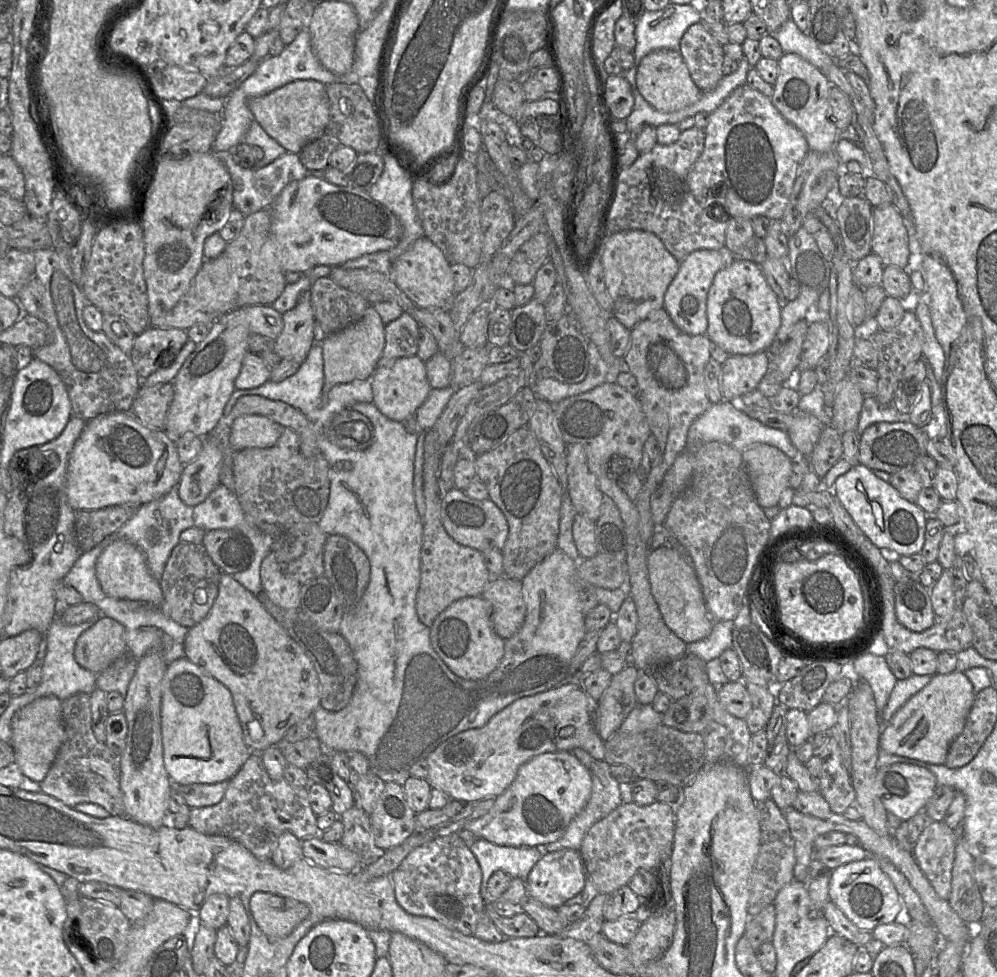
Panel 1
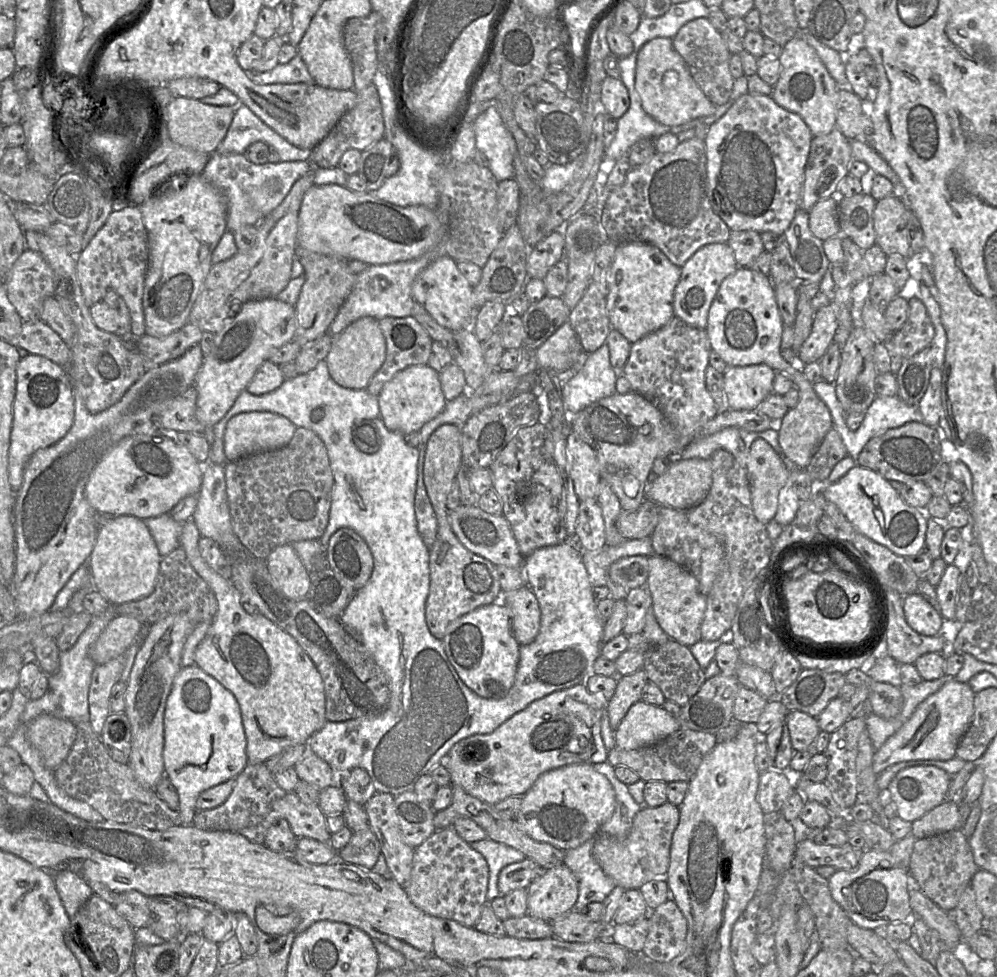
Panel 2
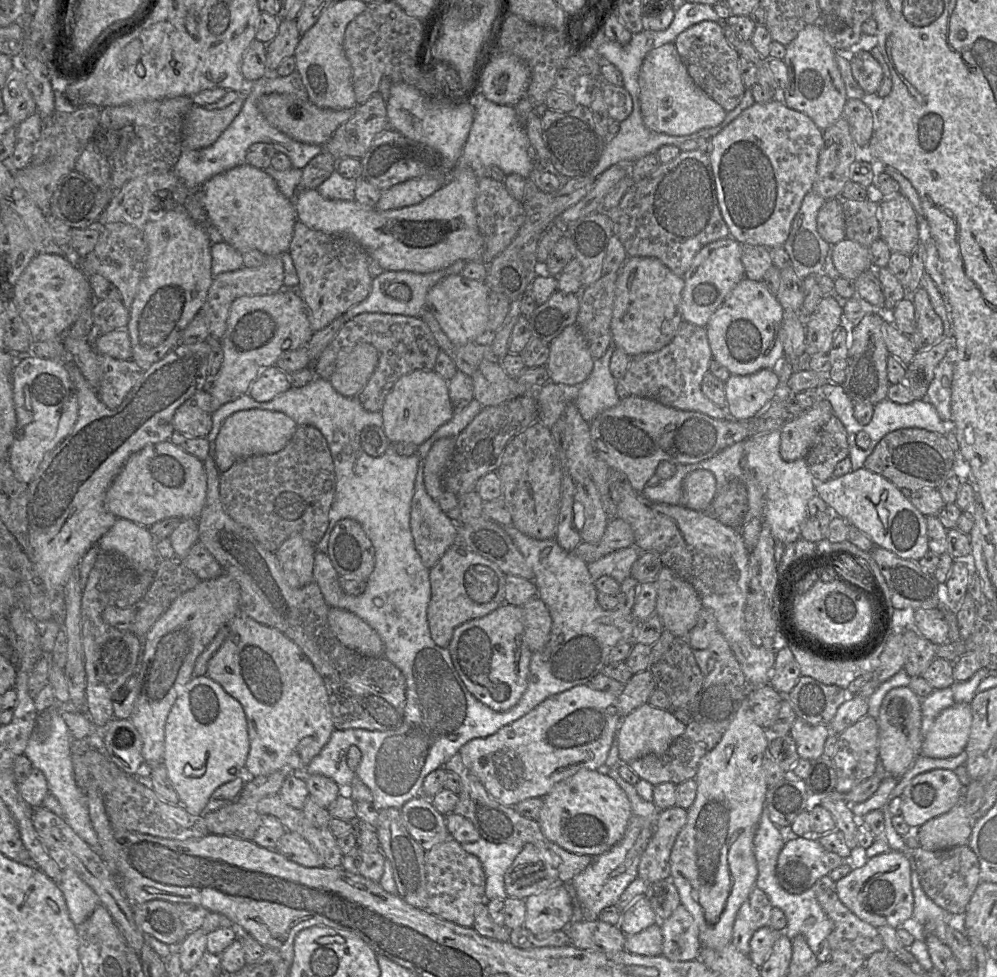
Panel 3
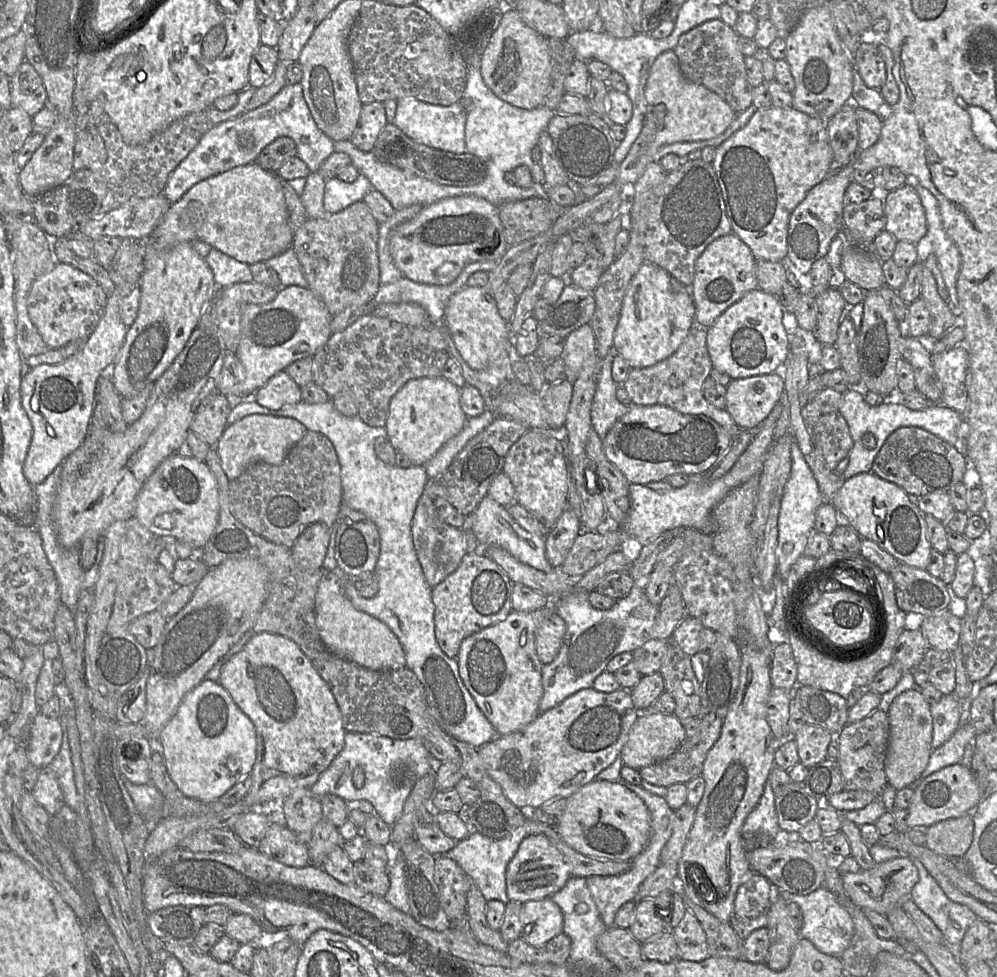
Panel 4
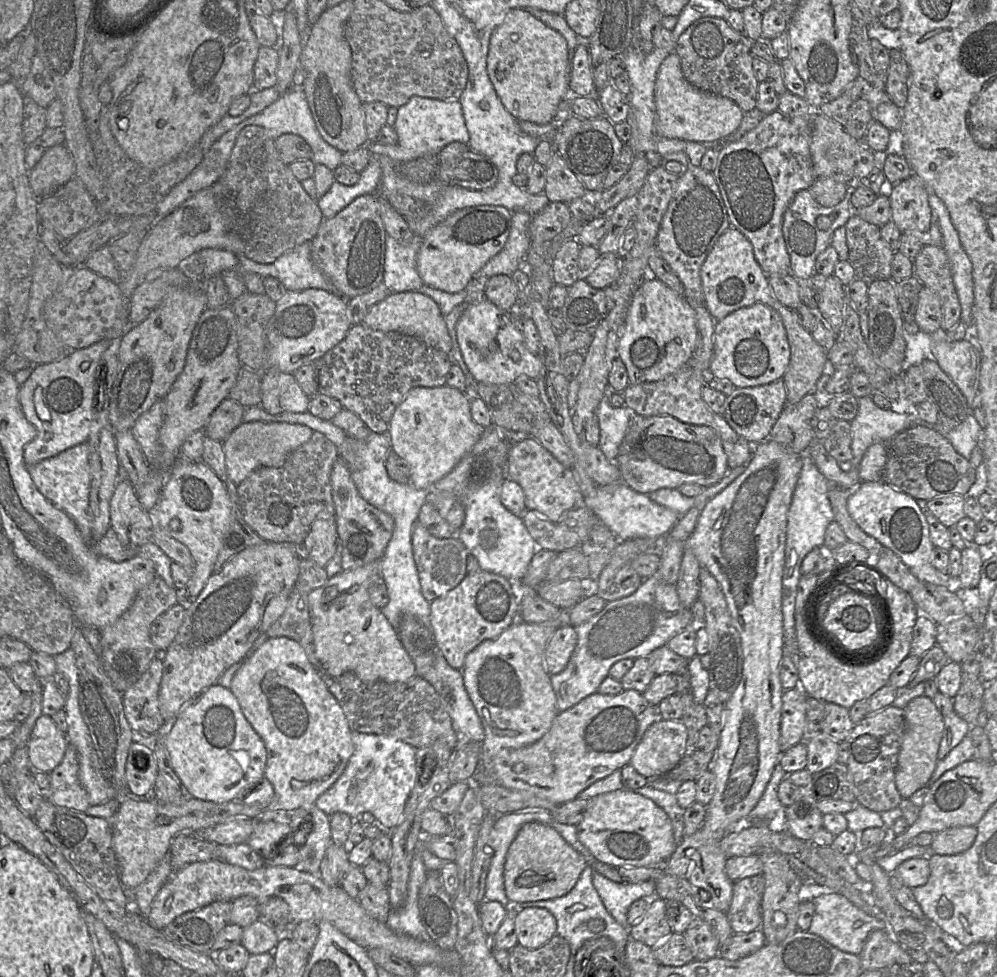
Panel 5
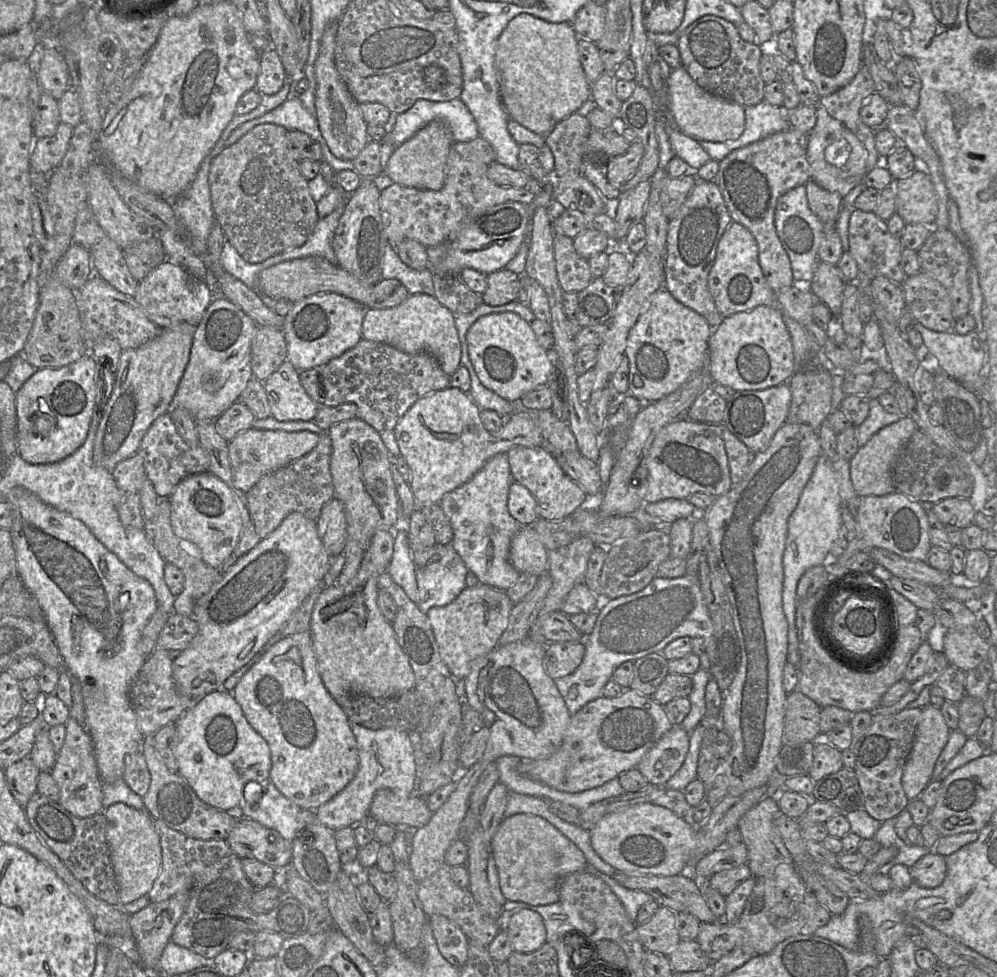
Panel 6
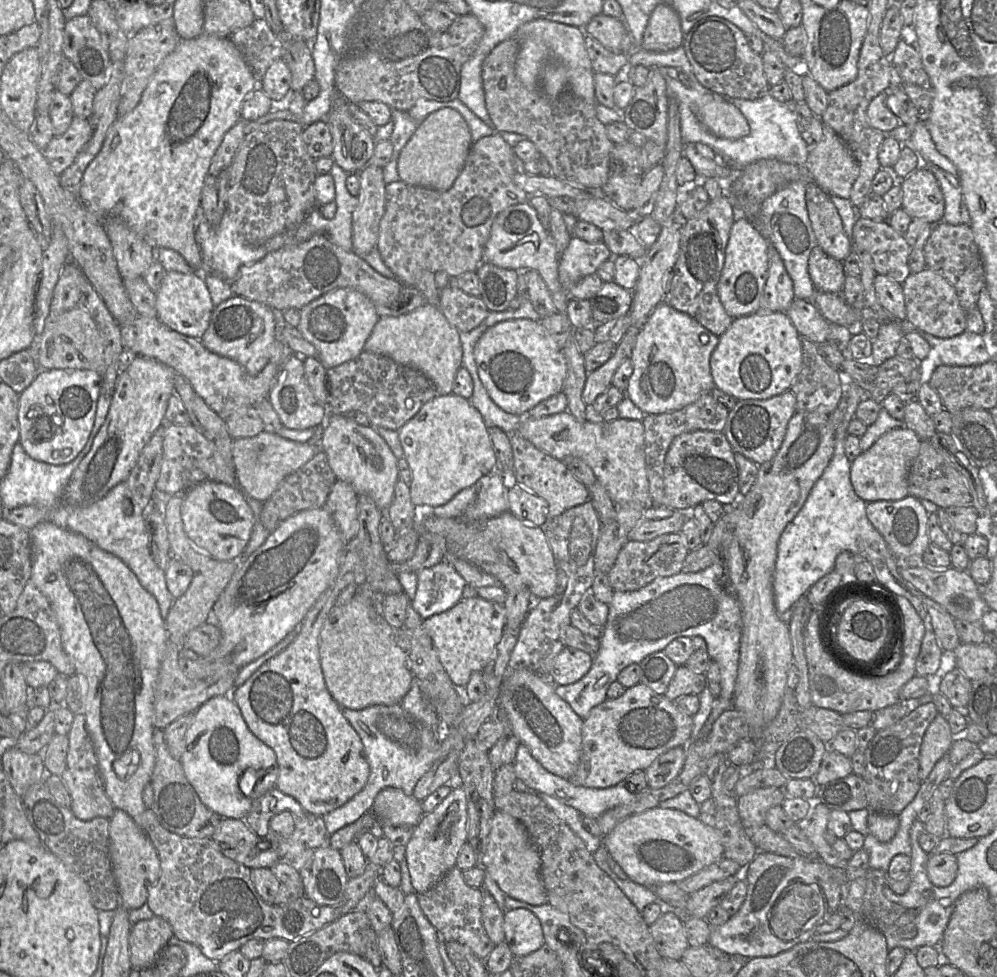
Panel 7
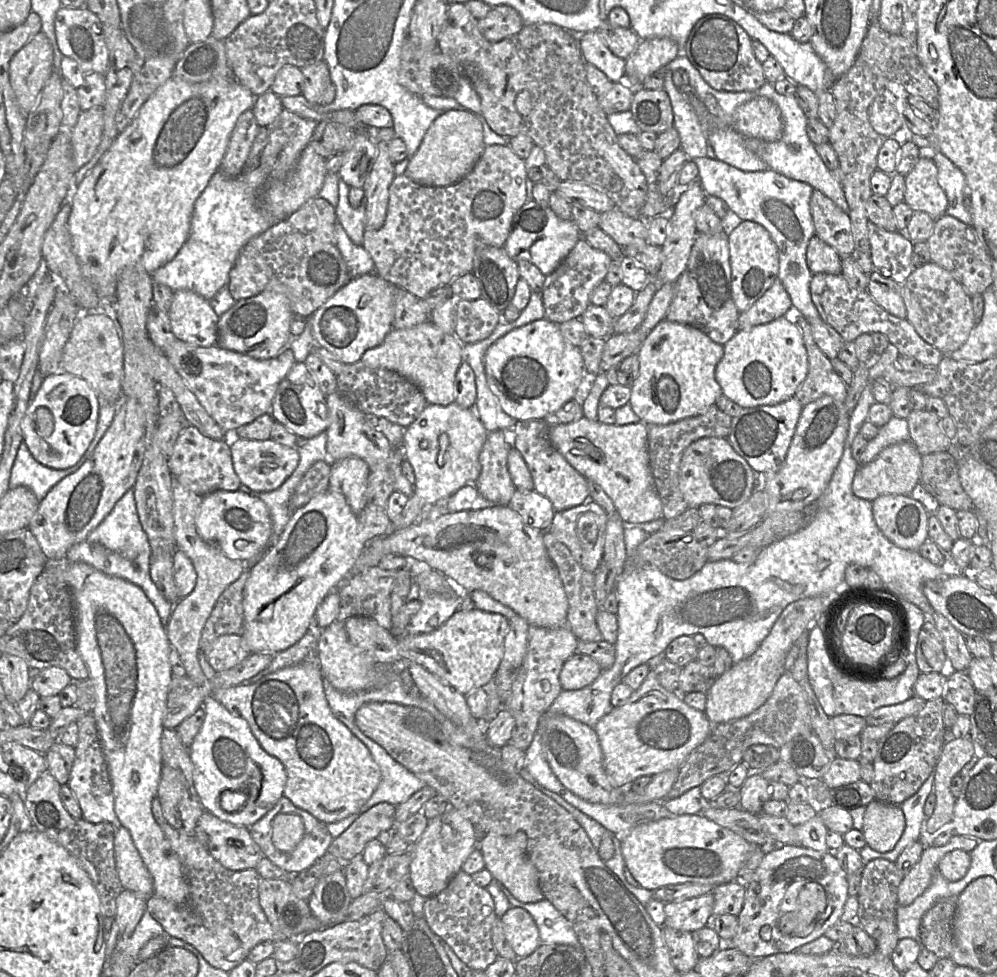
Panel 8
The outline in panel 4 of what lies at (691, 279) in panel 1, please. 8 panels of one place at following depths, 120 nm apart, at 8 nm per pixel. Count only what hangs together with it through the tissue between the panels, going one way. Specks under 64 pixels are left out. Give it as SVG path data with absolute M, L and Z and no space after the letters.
M733 232L712 241L695 262L694 280L690 287L696 325L709 328L728 307L748 291L758 288L755 267L756 258L751 249Z

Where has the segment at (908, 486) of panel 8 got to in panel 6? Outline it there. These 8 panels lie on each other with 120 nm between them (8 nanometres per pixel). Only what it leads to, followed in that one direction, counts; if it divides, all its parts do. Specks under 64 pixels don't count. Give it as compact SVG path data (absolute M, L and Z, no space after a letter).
M902 417L898 422L879 430L859 448L850 460L850 477L859 497L884 496L896 491L892 481L892 469L900 450L916 429L918 428L912 419Z

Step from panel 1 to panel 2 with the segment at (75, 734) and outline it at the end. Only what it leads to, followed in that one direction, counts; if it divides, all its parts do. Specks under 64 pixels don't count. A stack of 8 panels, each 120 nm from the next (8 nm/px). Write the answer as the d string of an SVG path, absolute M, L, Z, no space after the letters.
M89 721L73 724L77 730L75 742L67 758L54 770L58 786L67 795L88 803L107 821L159 831L182 824L178 810L171 809L155 789L143 787L127 764L111 758Z

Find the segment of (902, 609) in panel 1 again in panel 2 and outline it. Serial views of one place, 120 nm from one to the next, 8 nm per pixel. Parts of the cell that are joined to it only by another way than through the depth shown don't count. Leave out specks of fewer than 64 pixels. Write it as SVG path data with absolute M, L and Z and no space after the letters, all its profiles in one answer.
M914 593L906 597L903 597L903 610L907 623L918 634L924 636L935 636L940 632L946 633L946 631L942 631L944 619L942 618L941 614L920 594Z

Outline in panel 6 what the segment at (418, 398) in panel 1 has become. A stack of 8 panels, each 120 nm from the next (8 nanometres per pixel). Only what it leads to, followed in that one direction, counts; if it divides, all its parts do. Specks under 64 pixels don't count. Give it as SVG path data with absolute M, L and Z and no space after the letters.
M447 387L419 398L396 424L394 435L411 470L410 487L420 505L439 503L442 497L473 477L498 453L512 447L542 447L543 436L525 413L505 417L498 435L490 434L480 419L480 408L468 393Z

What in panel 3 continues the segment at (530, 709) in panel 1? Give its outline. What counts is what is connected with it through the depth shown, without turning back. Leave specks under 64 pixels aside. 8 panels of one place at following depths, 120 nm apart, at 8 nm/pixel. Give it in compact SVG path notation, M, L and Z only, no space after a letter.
M579 685L549 697L494 735L470 740L458 753L464 765L480 780L494 800L513 807L528 798L544 797L557 782L582 768L601 768L607 760L623 718L618 708L618 694L594 690L589 685Z

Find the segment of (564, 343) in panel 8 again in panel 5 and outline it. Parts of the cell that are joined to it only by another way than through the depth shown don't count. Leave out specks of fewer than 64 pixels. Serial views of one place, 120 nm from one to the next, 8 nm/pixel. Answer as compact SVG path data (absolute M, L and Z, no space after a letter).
M486 298L466 306L456 324L456 335L463 359L476 382L513 383L521 374L536 380L541 373L540 358L527 348L521 323Z

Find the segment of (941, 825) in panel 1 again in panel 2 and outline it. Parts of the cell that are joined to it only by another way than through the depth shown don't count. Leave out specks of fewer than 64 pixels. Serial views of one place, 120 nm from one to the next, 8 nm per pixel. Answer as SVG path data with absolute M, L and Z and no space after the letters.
M959 829L917 839L909 865L909 873L914 885L944 911L956 908L962 893L971 885L978 869L969 839Z

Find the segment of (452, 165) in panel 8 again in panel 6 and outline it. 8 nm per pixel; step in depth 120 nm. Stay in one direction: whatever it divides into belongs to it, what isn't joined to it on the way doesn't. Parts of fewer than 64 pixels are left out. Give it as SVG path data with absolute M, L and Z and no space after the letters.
M433 120L418 130L409 140L396 147L389 158L385 173L406 187L440 190L444 185L444 170L451 145L454 143L451 130L442 120Z

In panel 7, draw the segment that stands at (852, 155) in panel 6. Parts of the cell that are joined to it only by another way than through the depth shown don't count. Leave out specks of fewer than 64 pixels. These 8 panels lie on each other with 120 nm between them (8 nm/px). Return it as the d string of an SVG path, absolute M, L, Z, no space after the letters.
M827 124L822 126L822 138L815 147L810 147L805 173L829 195L850 198L853 183L859 174L859 165L848 146Z

